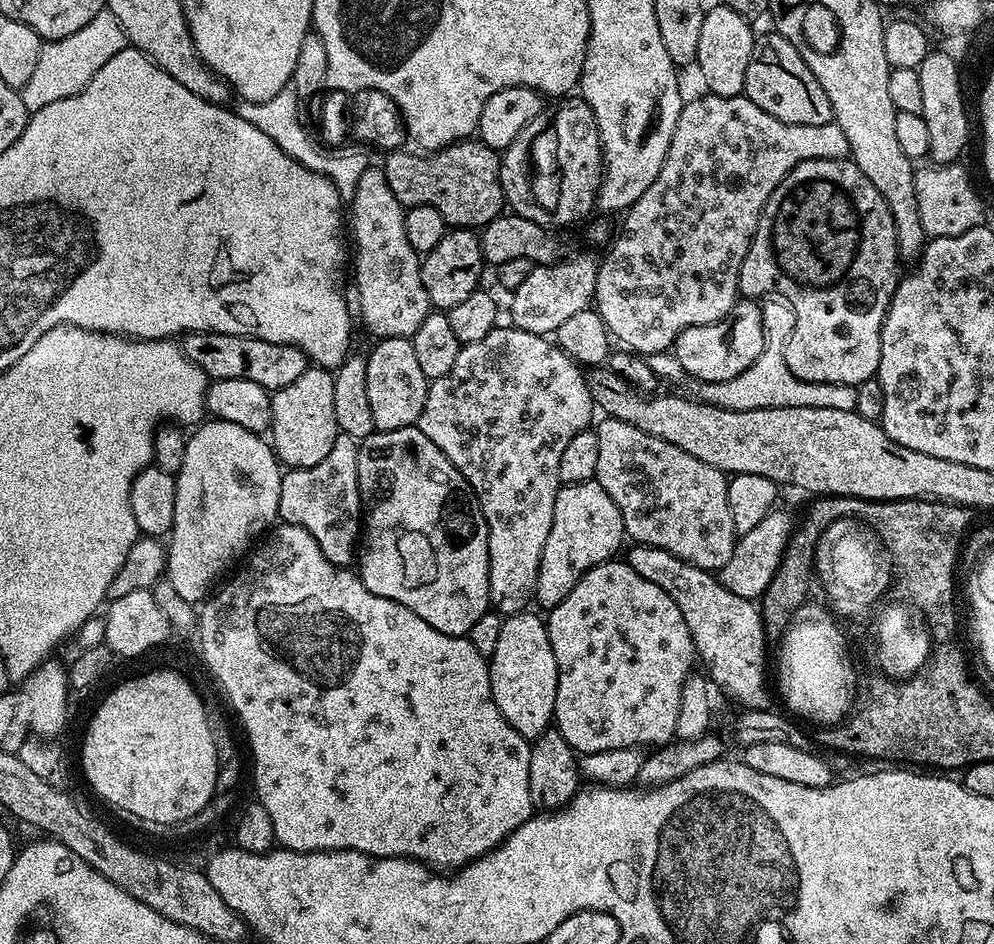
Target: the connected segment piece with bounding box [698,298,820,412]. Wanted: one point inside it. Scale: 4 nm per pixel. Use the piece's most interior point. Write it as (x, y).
(769, 382)

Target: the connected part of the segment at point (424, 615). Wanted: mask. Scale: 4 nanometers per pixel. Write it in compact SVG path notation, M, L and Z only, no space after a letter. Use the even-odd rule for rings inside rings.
M419 426L390 430L389 432L375 431L365 440L359 441L359 446L358 478L360 481L384 480L384 492L377 494L376 501L373 502L369 512L367 509L366 519L362 524L362 547L358 552L360 581L364 583L366 590L370 590L382 598L390 598L390 602L398 602L402 606L406 606L406 610L414 610L414 614L418 614L418 618L422 618L422 622L430 622L430 626L434 626L434 630L442 630L442 634L450 634L451 636L467 637L470 626L474 626L474 622L478 622L478 618L482 618L482 614L490 611L488 602L488 575L490 574L488 527L478 498L472 492L472 487L466 482L462 473L450 462L450 458L446 458L446 454L442 454L442 450L438 450L438 446L434 446L434 442L430 442L430 438L426 438L426 434L422 434Z

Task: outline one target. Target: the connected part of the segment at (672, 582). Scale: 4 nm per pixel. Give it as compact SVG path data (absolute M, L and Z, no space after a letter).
M633 543L631 547L632 549L626 556L627 564L635 572L642 574L642 578L646 578L646 582L654 582L654 586L662 586L662 590L666 590L666 594L670 594L670 598L674 598L678 610L682 610L682 618L692 635L699 663L704 663L703 671L709 681L719 691L721 688L730 699L744 704L740 706L745 709L768 708L770 702L768 702L768 688L764 685L763 668L766 639L761 609L751 600L738 598L738 594L730 594L730 590L726 590L720 580L705 568L699 568L690 562L682 562L682 558L674 558L674 554L670 554L658 546Z

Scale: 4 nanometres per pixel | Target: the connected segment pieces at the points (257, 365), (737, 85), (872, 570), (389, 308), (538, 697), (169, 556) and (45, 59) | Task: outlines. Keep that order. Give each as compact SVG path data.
M217 332L187 333L181 341L181 348L195 365L198 365L212 380L249 380L258 382L271 394L282 386L290 386L310 367L310 361L302 350L289 344L266 342L253 336L218 334Z
M722 2L709 7L702 18L702 39L698 41L695 67L700 68L700 76L709 93L714 96L739 96L746 82L746 66L750 66L750 54L756 45L756 36L749 17L730 10Z
M836 519L819 538L815 550L816 574L837 615L854 616L868 609L887 590L893 576L891 549L863 520Z
M379 167L365 168L362 178L358 178L358 186L350 201L352 220L350 216L350 236L356 239L356 292L360 295L360 316L364 324L373 332L373 337L386 336L411 337L422 326L428 317L430 305L426 286L422 286L420 273L421 253L417 252L407 237L404 205L394 198L394 190L386 182L383 171Z
M532 610L505 616L502 631L498 634L498 646L488 660L488 673L492 687L492 701L502 710L506 722L518 730L530 742L535 742L553 723L558 690L558 666L554 650L550 646L548 625L532 613Z
M208 418L193 432L196 433L187 437L182 466L174 476L177 497L173 526L166 540L166 578L181 598L195 605L213 591L212 583L249 551L248 539L263 537L277 523L282 465L271 443L261 433L238 426L238 422Z
M107 10L94 14L94 18L90 18L82 30L66 34L66 38L47 41L38 54L38 63L30 82L19 89L26 110L31 114L42 110L42 106L50 106L50 102L78 94L88 85L90 78L94 78L94 74L98 74L98 70L102 70L102 66L106 66L106 62L110 62L110 58L125 47L122 26L118 18Z

